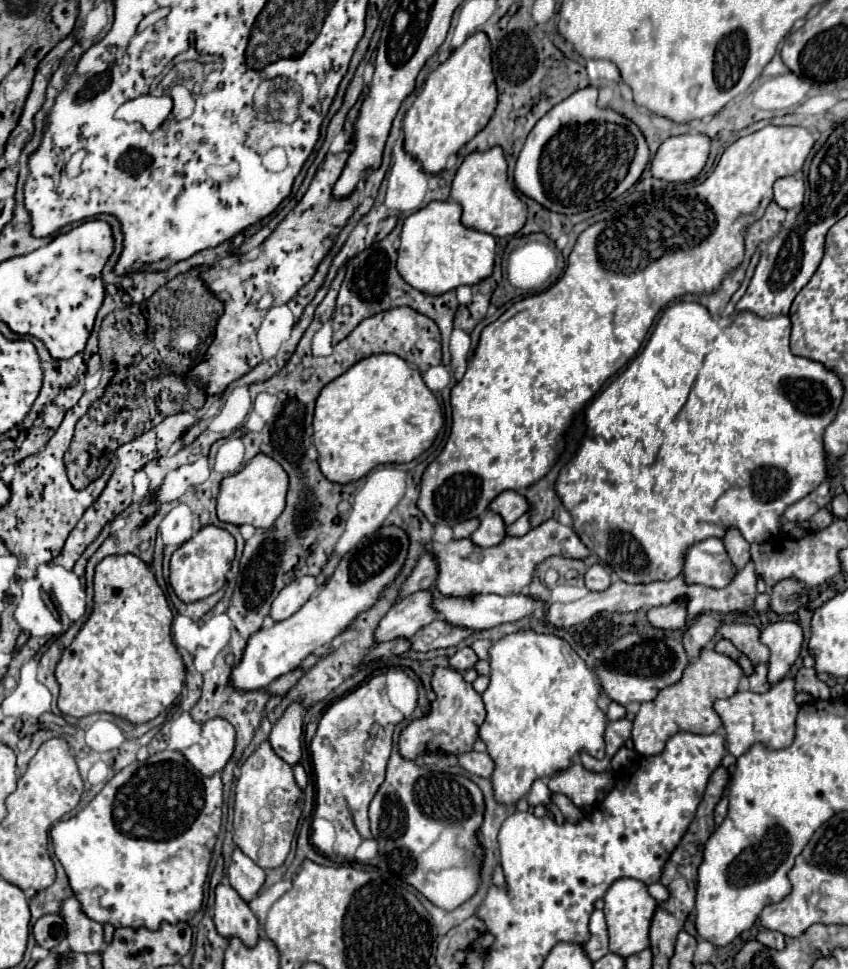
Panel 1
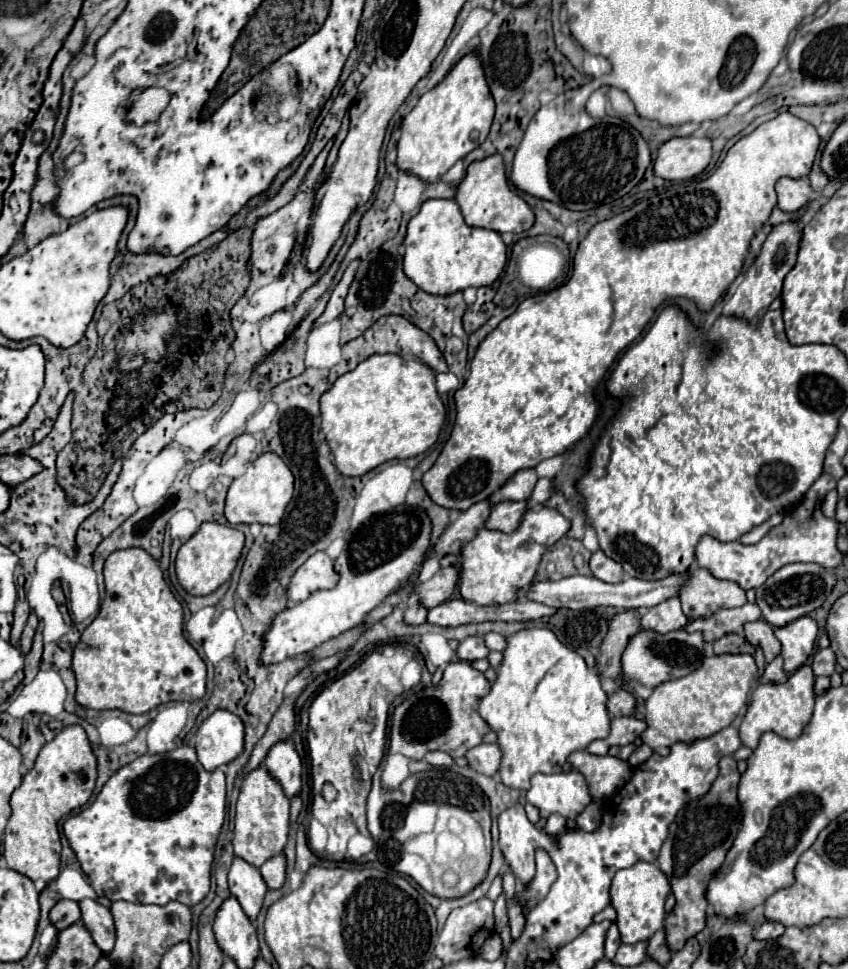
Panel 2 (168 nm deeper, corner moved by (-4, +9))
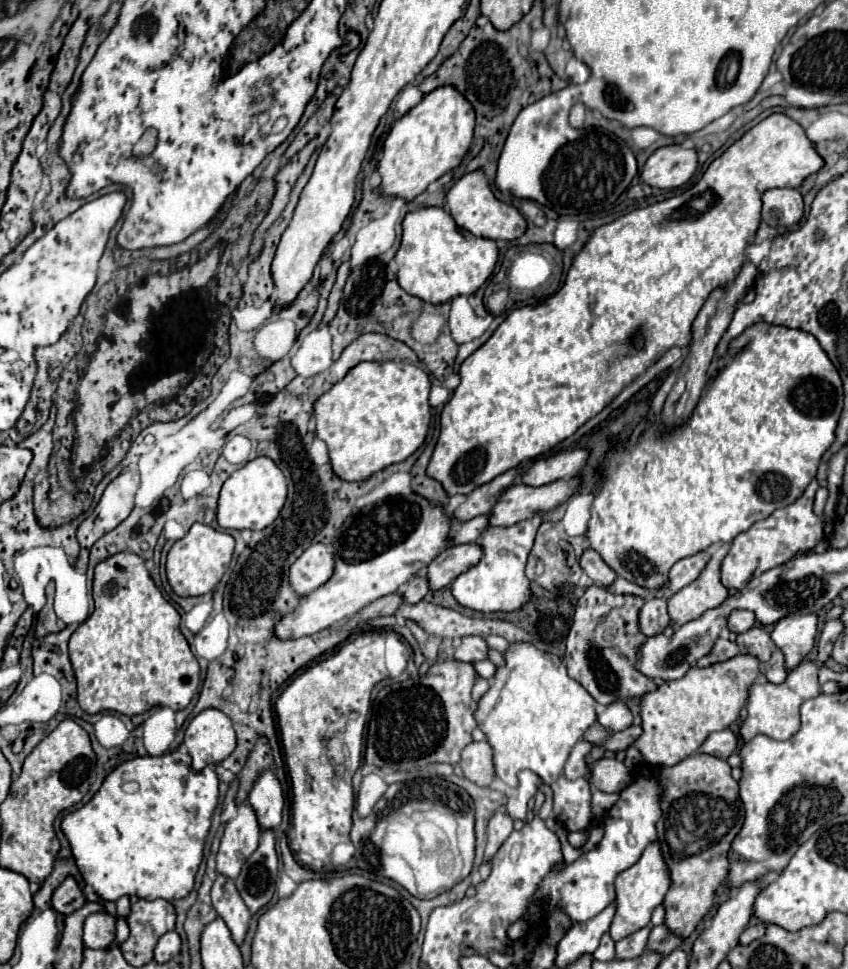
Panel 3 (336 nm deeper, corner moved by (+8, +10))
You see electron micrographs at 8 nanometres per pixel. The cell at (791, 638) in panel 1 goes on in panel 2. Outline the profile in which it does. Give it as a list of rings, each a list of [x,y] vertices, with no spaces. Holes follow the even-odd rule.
[[[800,617],[784,627],[776,627],[774,635],[782,643],[782,659],[784,659],[784,671],[792,673],[800,665],[806,663],[814,649],[814,641],[818,635],[818,625],[812,617]]]

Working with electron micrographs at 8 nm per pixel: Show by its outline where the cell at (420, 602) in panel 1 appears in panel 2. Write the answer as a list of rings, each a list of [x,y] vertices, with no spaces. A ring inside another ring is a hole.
[[[456,565],[442,567],[430,581],[416,585],[414,595],[424,609],[432,609],[450,599],[456,583],[458,583],[458,567]]]

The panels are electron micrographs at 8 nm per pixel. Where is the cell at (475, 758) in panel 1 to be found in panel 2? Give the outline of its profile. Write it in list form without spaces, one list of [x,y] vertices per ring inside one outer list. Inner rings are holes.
[[[480,743],[476,747],[472,747],[466,755],[464,755],[470,763],[472,769],[484,773],[484,775],[494,775],[500,767],[500,759],[502,759],[502,751],[496,743],[488,745],[488,743]]]

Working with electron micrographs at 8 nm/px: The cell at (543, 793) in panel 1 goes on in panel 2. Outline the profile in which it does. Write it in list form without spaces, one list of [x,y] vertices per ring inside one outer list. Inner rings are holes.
[[[576,771],[572,773],[536,773],[532,787],[526,793],[526,801],[540,809],[540,817],[558,813],[566,819],[574,819],[590,801],[586,779]]]

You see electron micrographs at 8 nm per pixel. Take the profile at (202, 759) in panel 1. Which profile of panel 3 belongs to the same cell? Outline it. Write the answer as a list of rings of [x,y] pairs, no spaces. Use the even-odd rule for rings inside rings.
[[[216,708],[200,712],[190,720],[184,732],[184,746],[192,756],[194,770],[202,770],[208,764],[222,762],[236,748],[232,720]]]

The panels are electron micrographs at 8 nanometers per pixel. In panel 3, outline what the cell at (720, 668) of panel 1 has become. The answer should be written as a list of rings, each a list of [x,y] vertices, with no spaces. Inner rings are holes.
[[[738,654],[728,662],[708,668],[690,668],[684,678],[662,682],[658,690],[642,696],[642,736],[634,746],[650,766],[674,766],[698,752],[702,742],[716,730],[726,730],[738,720],[746,704],[748,690],[760,676],[760,660],[750,654]]]

